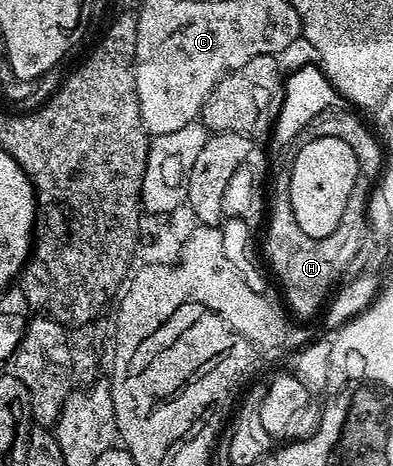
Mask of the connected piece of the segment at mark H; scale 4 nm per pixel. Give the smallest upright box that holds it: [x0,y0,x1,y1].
[262,163,342,320]

